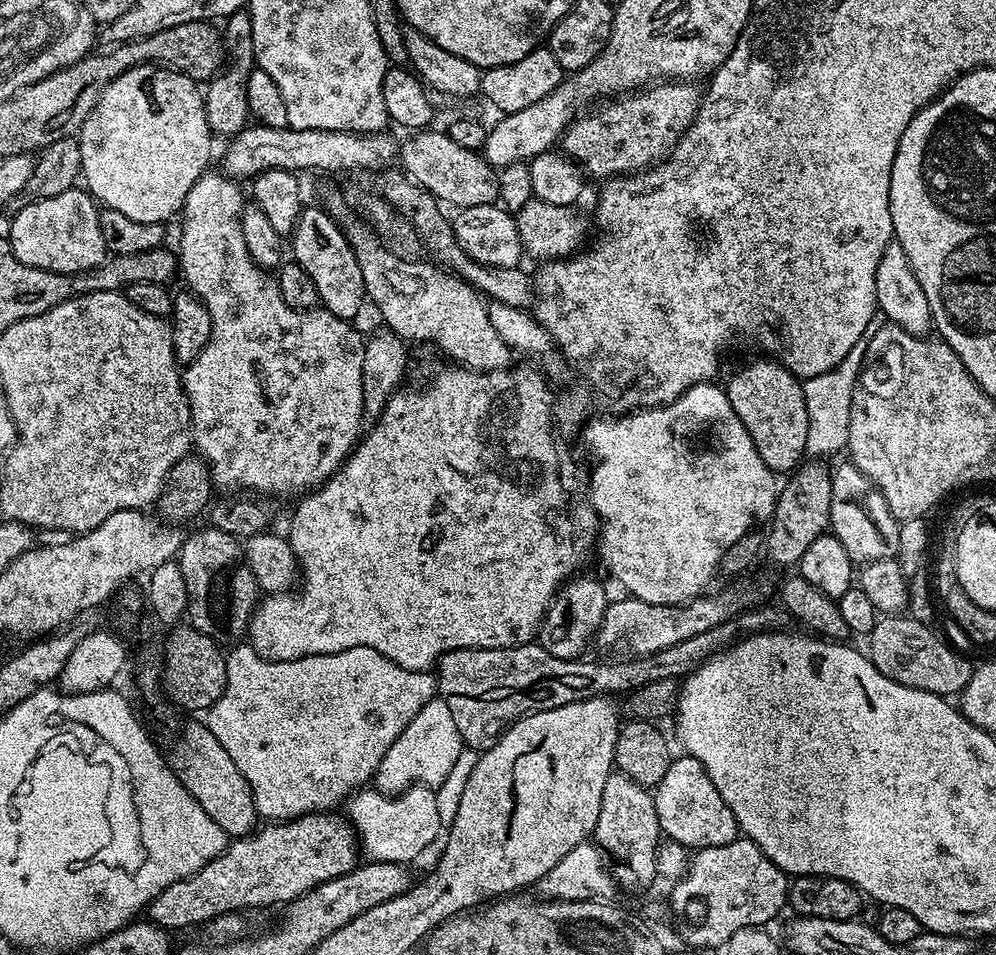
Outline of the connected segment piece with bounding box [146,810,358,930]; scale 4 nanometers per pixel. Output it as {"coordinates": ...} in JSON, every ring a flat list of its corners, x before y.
{"coordinates":[[317,810,307,814,301,814,294,820,269,823,269,828,262,829,263,827,261,827,259,830,253,831,247,838,233,839,228,847,225,848,224,853,218,858,211,860,206,866,202,866,202,870,198,870,190,878,182,878,178,882,174,882,174,886,166,886,166,890,162,890,162,894,158,894,158,898,154,898,149,902,146,909,147,919,151,921,151,923,157,924,159,928,166,928,169,930,175,930,175,928,188,928,191,924,205,923,204,925,207,925,209,922,215,920,217,916,236,914,244,910,240,908,268,908,271,904,287,906,291,904,293,900,297,900,300,896,307,894,311,888,316,888,319,884,325,884,334,878,338,878,342,874,354,871,358,866,358,859,356,860,356,852,358,856,358,837,356,835,356,830,343,815,340,815,341,817,332,815,336,814,331,814,326,810]]}

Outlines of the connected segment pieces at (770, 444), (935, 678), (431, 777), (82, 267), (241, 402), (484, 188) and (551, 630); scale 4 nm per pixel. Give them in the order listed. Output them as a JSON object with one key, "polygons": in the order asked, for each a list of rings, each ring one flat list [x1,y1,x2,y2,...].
{"polygons":[[[760,358,736,372,726,383,728,401,734,414,746,426,754,450,774,474,788,474,805,459,807,450,807,410,803,383,771,358]],[[884,614,877,619,874,630,868,633,866,637,866,655,875,668,882,674,886,674,886,678,890,678,894,682,898,682,907,688,914,690,926,690,935,696,945,698,955,697,963,692,964,688,970,682,974,671,974,664,968,660,963,660,950,645,944,640,939,640,932,628,922,621,916,621,908,614]],[[437,698,426,702,412,721,398,734,398,738,386,750,382,762,378,762,378,770,374,777,375,791,383,796,399,796,407,788,423,786,433,790,448,780,448,775,456,768,460,755,465,754,466,747,459,734,453,715,450,714,450,703]],[[83,187,69,188,52,198,42,198,32,205,15,209,12,229,6,239,12,245,12,253,26,266,46,272,60,272,74,276,97,268,109,255,102,238,100,208,97,201]],[[209,170,203,172,198,178,198,182,194,182,194,186,190,190,190,194,184,199,184,208,187,209,188,217,184,220,184,229,180,232,180,248,178,247,178,268,188,279,188,284,191,291,197,298,203,302,206,306,206,310,210,310,210,322,212,323,212,329,210,330,210,342,206,342,206,350,202,350,202,354,198,354,198,358,194,363,187,365,182,372,182,383,184,385,184,393,188,399,188,405,190,406,190,414,192,415,192,443,194,445,195,451,198,453,201,460,204,460,208,464,208,468,212,471,212,483,217,489,220,488,224,494,255,494,260,498,268,498,264,496,292,496,295,492,300,492,299,494,307,493,309,490,315,489,317,486,324,483,324,481,329,480,338,469,340,469,341,464,348,459,349,452,356,447,358,441,362,436,362,427,365,423,364,419,364,399,362,398,362,358,364,357,364,345,366,343,365,337,362,335,360,337,360,332,355,327,355,323,338,318,334,314,330,314,323,306,317,306,306,310,294,310,290,306,286,306,285,300,282,298,282,290,278,290,278,282,276,281,275,275,271,271,262,269,252,261,250,258,250,250,246,250,246,241,242,238,242,222,240,221,240,215,244,209,246,203,246,196,244,197,240,193,241,185,237,183,235,179,229,178,223,171]],[[417,131,409,135,412,137,405,144,403,141,398,152,399,163,404,163,403,171,425,192,435,196,437,201,445,205,453,204,453,209,493,203,499,194,497,169,487,163,479,151,458,146,458,142,454,142,454,138,450,138,447,131,432,131]],[[573,575,556,589,540,624,538,642,550,654,554,654,554,658,575,660,583,657,584,647,590,644,600,629,600,619,604,617,604,611,610,603,610,596,604,593,603,586,594,577,580,575]]]}

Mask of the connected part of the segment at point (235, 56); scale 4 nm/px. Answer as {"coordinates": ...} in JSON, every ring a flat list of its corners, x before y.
{"coordinates":[[241,10,227,17,225,24,228,25,222,28,222,36,226,41,227,55,229,57,232,55,232,61,229,64,227,61,220,71,211,80,207,81,202,95,208,131,217,137,233,138,246,127,250,120,248,103,246,102,246,82,250,78,254,67,252,23,250,22,250,14,246,10]]}

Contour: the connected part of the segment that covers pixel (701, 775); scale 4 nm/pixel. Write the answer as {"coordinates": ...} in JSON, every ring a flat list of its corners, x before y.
{"coordinates":[[687,754,677,755,666,774,662,774,662,782,656,784,652,801,661,833,686,849,726,846,738,838,734,814,730,806,722,802,722,794,718,794,714,782,710,782,710,774,706,774,698,758]]}

